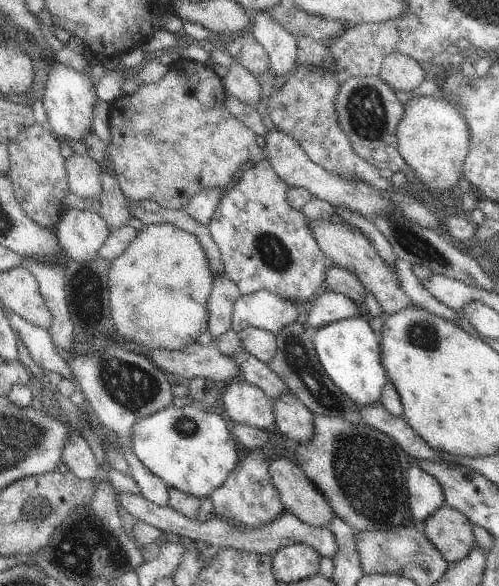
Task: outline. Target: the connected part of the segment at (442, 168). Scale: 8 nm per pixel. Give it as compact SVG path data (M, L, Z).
M415 96L404 106L405 114L397 129L399 154L431 194L450 191L459 194L459 176L469 150L469 129L459 106L436 96Z

